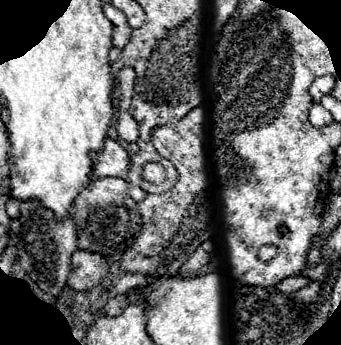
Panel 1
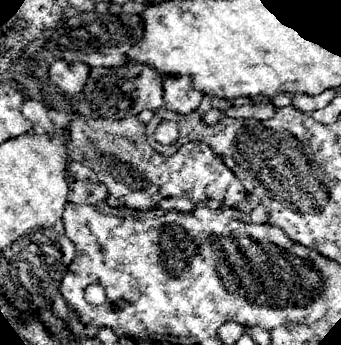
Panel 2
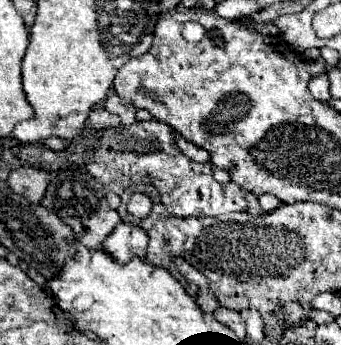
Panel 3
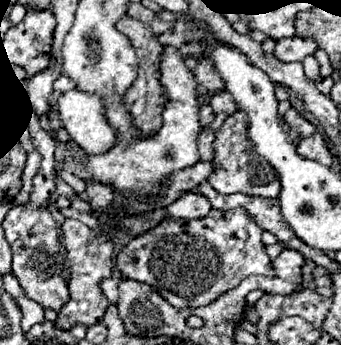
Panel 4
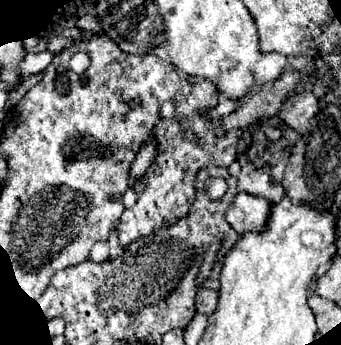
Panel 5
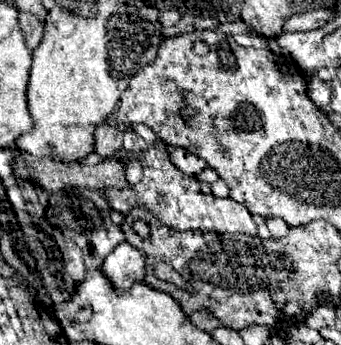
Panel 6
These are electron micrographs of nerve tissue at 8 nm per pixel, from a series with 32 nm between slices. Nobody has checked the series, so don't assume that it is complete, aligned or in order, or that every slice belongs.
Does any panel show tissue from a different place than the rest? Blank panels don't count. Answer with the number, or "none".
4

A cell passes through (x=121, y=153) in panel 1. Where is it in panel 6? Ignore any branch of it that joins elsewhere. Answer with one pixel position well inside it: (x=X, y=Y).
(x=125, y=266)

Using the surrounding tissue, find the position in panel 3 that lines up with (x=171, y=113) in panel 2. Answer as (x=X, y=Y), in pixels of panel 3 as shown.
(x=133, y=219)

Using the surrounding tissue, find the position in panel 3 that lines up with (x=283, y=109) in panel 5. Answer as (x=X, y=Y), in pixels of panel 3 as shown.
(x=40, y=175)

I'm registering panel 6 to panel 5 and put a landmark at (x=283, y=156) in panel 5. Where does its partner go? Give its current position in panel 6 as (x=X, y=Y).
(x=68, y=229)

